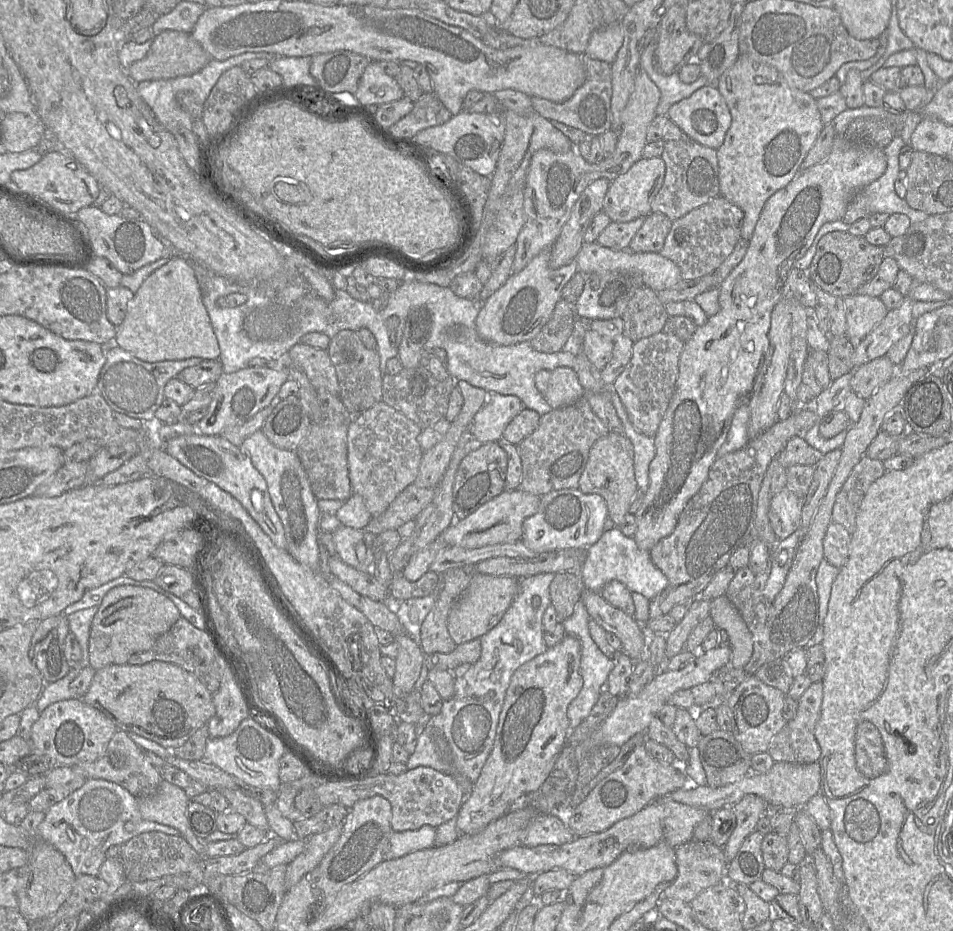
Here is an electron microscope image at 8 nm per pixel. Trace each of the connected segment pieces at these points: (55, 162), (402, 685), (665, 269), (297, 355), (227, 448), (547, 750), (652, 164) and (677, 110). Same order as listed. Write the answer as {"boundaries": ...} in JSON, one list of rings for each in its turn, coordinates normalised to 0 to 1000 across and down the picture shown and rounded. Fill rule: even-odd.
{"boundaries":[[[[66,160],[48,164],[29,182],[14,184],[12,195],[21,205],[35,209],[69,230],[80,230],[85,223],[95,221],[105,205],[100,191]]],[[[428,682],[413,684],[419,694],[411,734],[420,744],[430,744],[442,723],[447,702]]],[[[626,260],[612,261],[603,276],[603,281],[605,282],[607,291],[612,294],[653,292],[663,294],[664,296],[672,296],[676,308],[680,308],[687,314],[703,310],[716,302],[712,287],[693,272],[666,272],[661,269],[643,269],[631,264]]],[[[312,368],[305,373],[302,381],[318,396],[333,420],[342,419],[356,426],[357,415],[343,376]]],[[[206,464],[179,470],[171,477],[171,481],[206,510],[226,519],[248,535],[289,586],[300,589],[298,566],[288,547],[280,519],[262,492],[252,485],[251,480],[232,468],[217,468]]],[[[594,682],[588,691],[575,696],[539,722],[525,765],[517,805],[503,836],[496,842],[495,852],[487,859],[480,874],[478,888],[485,897],[497,897],[507,893],[515,883],[538,869],[550,856],[562,853],[576,835],[598,787],[596,758],[612,737],[609,707],[608,687]]],[[[694,169],[673,170],[655,187],[641,194],[633,217],[633,227],[643,238],[660,238],[669,233],[678,233],[683,228],[683,218],[693,204],[699,185]]],[[[750,90],[740,91],[724,104],[708,111],[702,116],[700,125],[724,148],[750,161],[758,156],[768,130],[766,118]]]]}

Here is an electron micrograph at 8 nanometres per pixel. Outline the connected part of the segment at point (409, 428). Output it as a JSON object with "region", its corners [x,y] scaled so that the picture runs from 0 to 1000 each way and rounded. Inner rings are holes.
{"region":[[[402,431],[369,447],[364,466],[366,515],[370,531],[382,536],[390,555],[402,551],[438,513],[445,487],[439,474],[443,462]]]}

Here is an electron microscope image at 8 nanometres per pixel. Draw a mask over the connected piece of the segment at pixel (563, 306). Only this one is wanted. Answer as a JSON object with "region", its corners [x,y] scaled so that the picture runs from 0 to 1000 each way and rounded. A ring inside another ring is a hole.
{"region":[[[588,321],[576,345],[556,366],[558,373],[562,377],[576,380],[589,377],[601,358],[602,344],[603,334],[600,327]]]}

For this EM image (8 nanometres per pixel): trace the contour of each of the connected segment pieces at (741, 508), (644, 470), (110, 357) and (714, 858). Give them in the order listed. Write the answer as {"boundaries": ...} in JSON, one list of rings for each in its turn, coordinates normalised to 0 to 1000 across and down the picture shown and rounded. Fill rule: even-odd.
{"boundaries":[[[[837,438],[824,451],[815,452],[810,459],[787,472],[780,481],[752,491],[746,501],[743,512],[735,526],[722,538],[717,547],[707,570],[694,579],[682,592],[686,607],[701,621],[700,631],[682,644],[681,666],[702,660],[704,654],[721,643],[735,640],[749,618],[764,607],[766,597],[782,583],[792,578],[791,560],[795,531],[806,499],[824,481],[826,475],[835,467],[843,467],[857,452],[857,446],[851,438]]],[[[638,419],[642,435],[654,456],[654,466],[662,474],[665,482],[665,510],[669,526],[678,528],[681,522],[681,499],[687,491],[687,472],[669,464],[659,450],[648,422]]],[[[120,373],[110,382],[111,389],[104,402],[101,420],[106,423],[119,443],[146,451],[158,451],[162,448],[173,429],[172,417],[178,407],[185,406],[192,396],[206,393],[213,388],[211,385],[200,383],[194,387],[155,390],[146,387],[127,373]]],[[[724,902],[707,910],[707,913],[711,938],[705,950],[694,960],[694,966],[711,966],[725,970],[738,956],[762,946],[762,934],[765,926],[761,922],[759,911],[748,907],[747,903]]]]}

